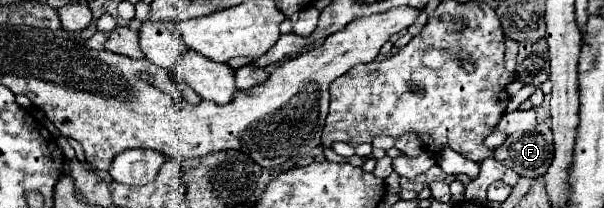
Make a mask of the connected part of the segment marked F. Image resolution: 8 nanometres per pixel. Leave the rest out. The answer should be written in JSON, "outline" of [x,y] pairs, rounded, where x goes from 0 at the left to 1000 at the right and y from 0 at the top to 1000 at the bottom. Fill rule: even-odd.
{"outline":[[[889,596],[882,635],[856,635],[846,644],[833,702],[820,721],[820,769],[836,788],[839,808],[853,817],[859,846],[892,856],[906,827],[912,769],[916,769],[916,644],[906,596]]]}

